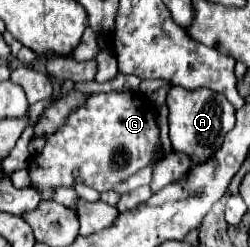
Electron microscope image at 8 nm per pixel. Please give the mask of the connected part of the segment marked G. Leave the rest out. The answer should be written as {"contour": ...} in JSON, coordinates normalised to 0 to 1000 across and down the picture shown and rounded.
{"contour":[[[388,377],[316,449],[292,449],[268,498],[188,563],[172,611],[116,652],[124,749],[156,765],[180,814],[204,806],[212,757],[276,757],[300,725],[412,781],[588,676],[628,587],[636,514],[620,498],[620,441],[564,377]]]}

